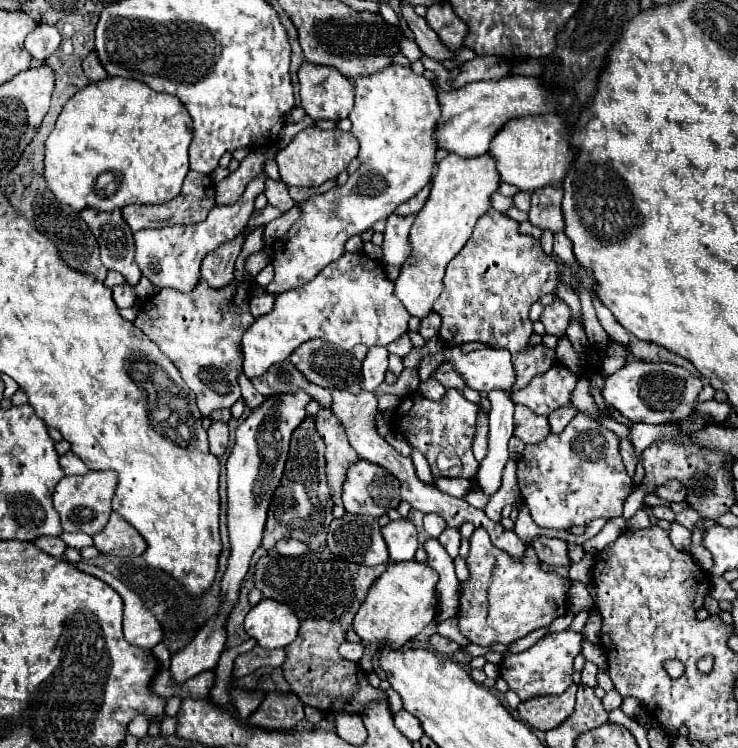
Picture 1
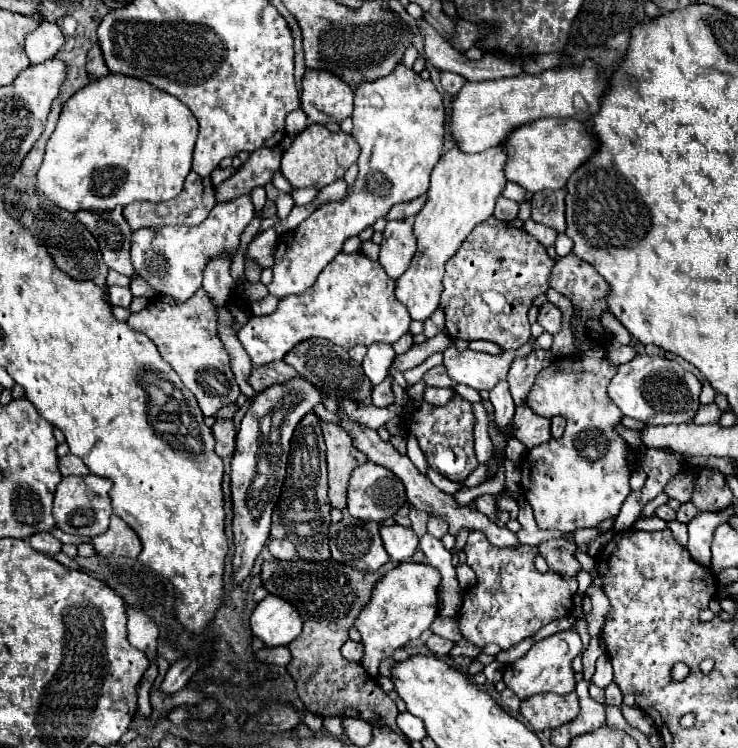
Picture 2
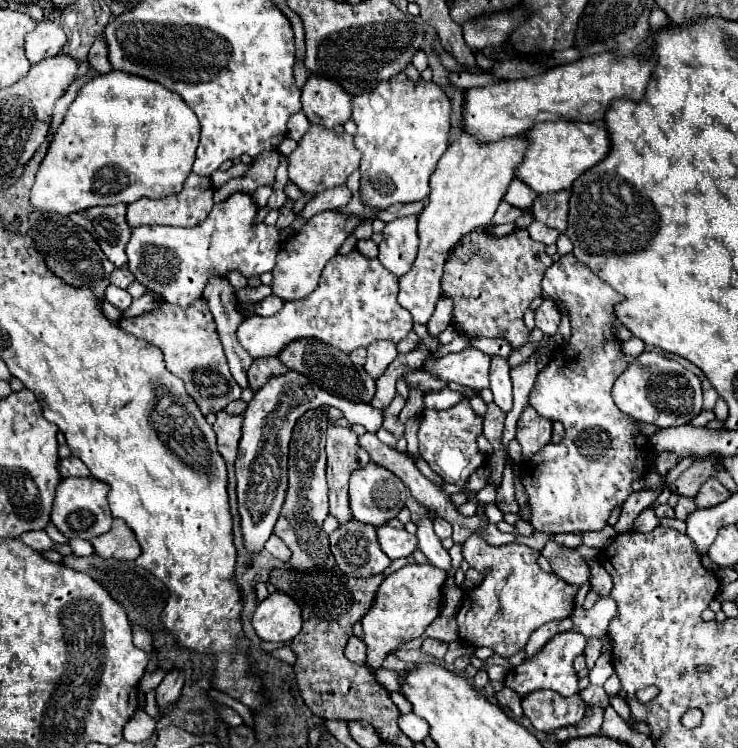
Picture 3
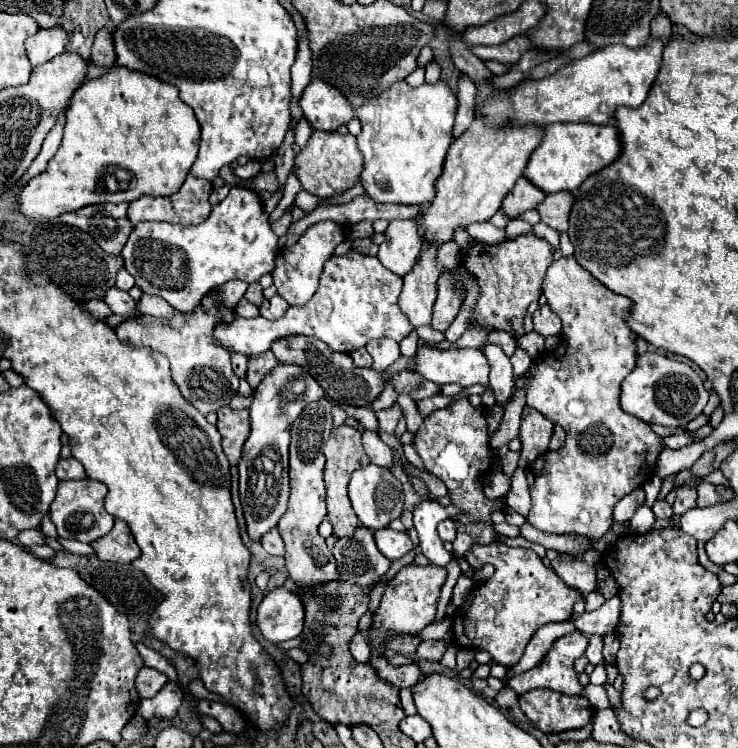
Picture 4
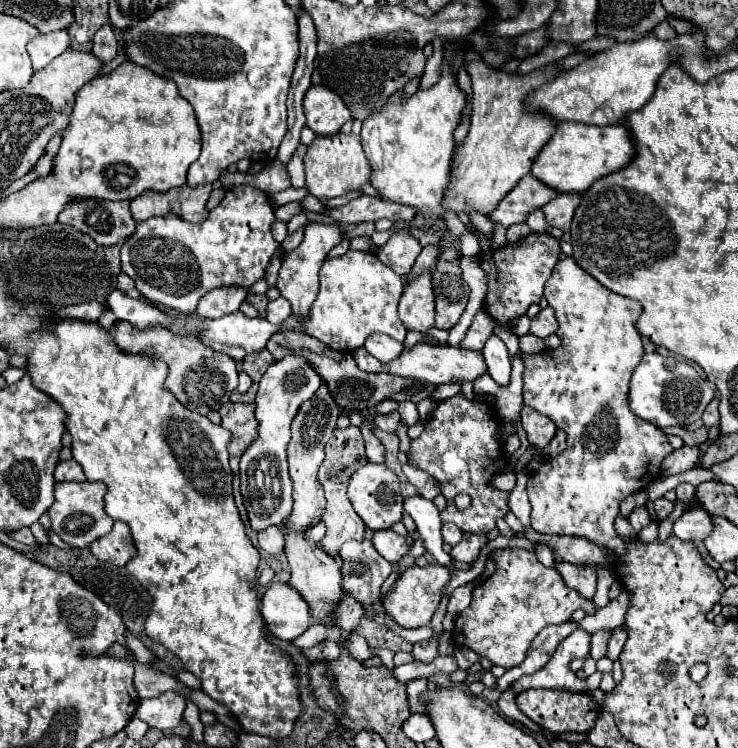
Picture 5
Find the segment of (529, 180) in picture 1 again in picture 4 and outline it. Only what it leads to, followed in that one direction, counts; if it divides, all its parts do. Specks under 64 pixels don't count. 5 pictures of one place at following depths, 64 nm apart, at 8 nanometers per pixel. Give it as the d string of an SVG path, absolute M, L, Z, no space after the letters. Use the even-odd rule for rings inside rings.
M556 122L544 126L544 138L534 148L524 176L538 184L538 188L546 194L562 192L562 190L576 190L590 174L598 172L600 168L614 162L620 154L620 138L614 126L596 126L586 122Z

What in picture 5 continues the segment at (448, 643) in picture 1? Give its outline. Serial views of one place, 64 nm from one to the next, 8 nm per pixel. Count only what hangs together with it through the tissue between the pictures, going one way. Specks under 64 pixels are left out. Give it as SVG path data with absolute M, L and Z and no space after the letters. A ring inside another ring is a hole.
M432 638L432 640L426 640L426 642L418 642L414 644L412 648L412 656L420 662L432 662L436 656L438 656L438 640Z

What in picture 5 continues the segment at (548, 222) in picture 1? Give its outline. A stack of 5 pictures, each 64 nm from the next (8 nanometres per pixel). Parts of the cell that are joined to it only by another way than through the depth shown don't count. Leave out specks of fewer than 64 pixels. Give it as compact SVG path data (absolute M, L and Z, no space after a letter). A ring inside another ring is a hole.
M558 194L554 200L542 206L546 222L552 228L560 228L562 232L568 232L578 202L580 202L578 194Z

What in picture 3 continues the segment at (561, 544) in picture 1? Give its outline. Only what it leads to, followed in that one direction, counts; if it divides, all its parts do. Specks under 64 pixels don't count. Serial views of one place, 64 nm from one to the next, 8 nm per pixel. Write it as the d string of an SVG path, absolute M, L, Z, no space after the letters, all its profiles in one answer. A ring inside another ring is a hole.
M548 542L540 552L552 566L552 572L562 580L582 586L588 582L590 572L586 566L586 558L594 558L598 550L582 546L582 548L562 548L560 544Z

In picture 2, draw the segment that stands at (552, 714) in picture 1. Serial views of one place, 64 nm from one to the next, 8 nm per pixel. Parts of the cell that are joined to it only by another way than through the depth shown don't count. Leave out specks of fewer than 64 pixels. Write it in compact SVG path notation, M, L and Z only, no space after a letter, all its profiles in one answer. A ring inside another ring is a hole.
M570 692L566 696L560 694L536 694L520 704L520 714L530 722L530 726L536 732L542 730L554 730L580 712L578 696L576 692Z

